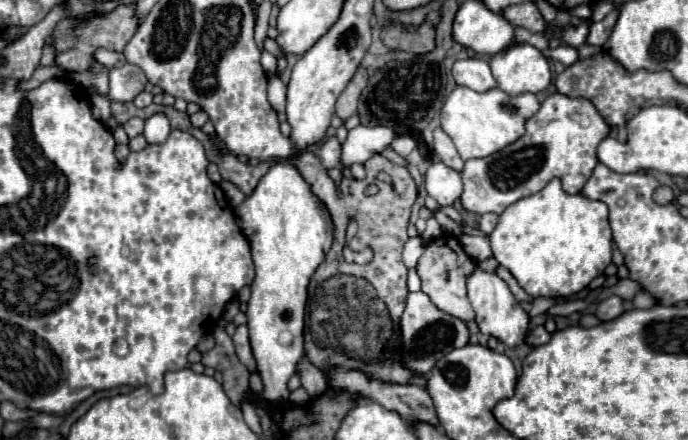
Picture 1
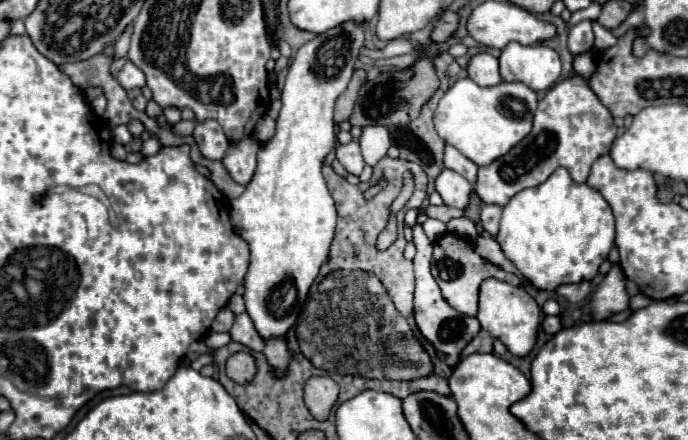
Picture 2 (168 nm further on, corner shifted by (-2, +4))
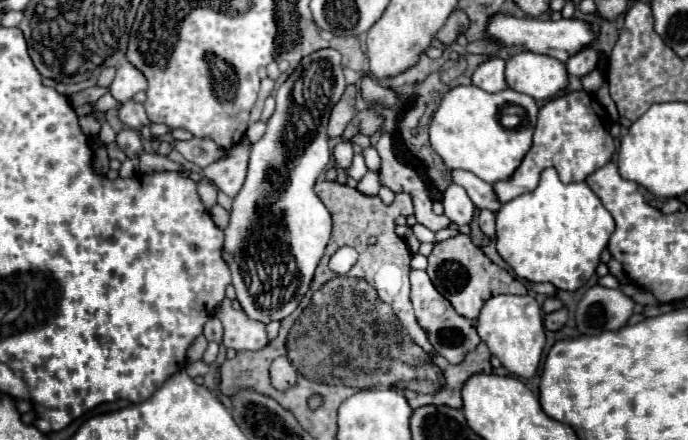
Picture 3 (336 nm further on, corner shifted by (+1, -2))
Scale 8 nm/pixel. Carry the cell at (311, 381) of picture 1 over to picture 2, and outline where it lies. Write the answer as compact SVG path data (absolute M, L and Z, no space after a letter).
M282 338L268 340L264 346L264 356L266 356L266 362L272 366L272 370L278 376L286 374L288 364L290 364L290 350Z

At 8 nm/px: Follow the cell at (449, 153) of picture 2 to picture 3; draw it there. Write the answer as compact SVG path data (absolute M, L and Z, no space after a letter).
M453 170L453 182L463 186L469 194L469 198L473 200L473 204L479 208L479 210L491 210L493 214L499 212L501 208L501 202L497 200L495 192L493 192L493 186L483 182L481 178L477 178L475 174L471 172L465 172L465 170Z

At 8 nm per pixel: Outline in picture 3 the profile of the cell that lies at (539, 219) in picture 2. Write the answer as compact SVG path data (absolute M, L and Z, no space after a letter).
M547 168L541 174L539 186L529 192L513 198L503 204L497 214L497 252L501 258L515 270L515 274L529 282L551 282L559 290L577 290L587 284L593 276L599 256L605 250L609 236L613 234L615 222L609 210L601 204L595 192L587 186L587 182L571 182L563 184L555 168Z

